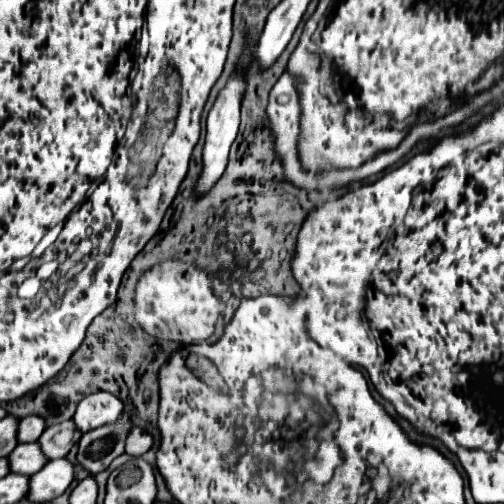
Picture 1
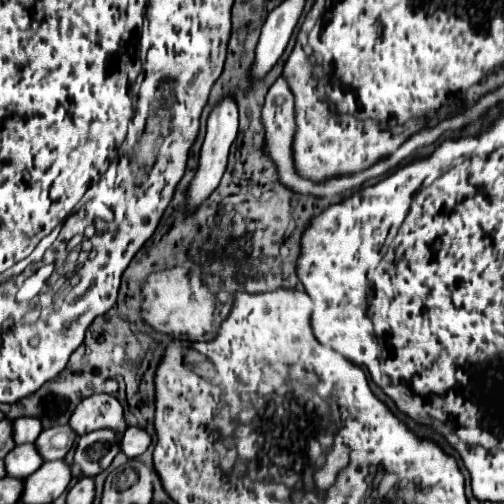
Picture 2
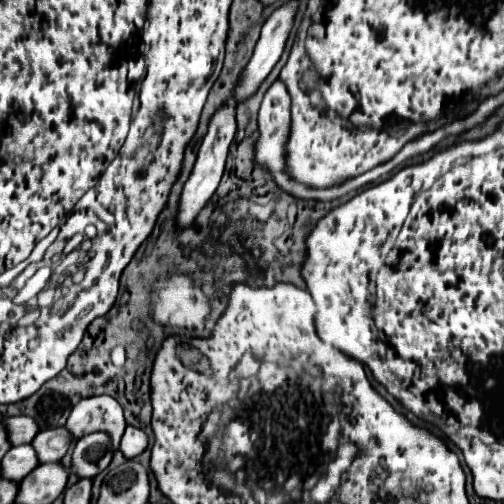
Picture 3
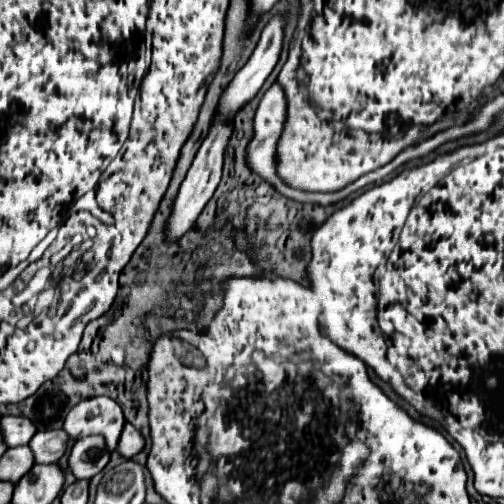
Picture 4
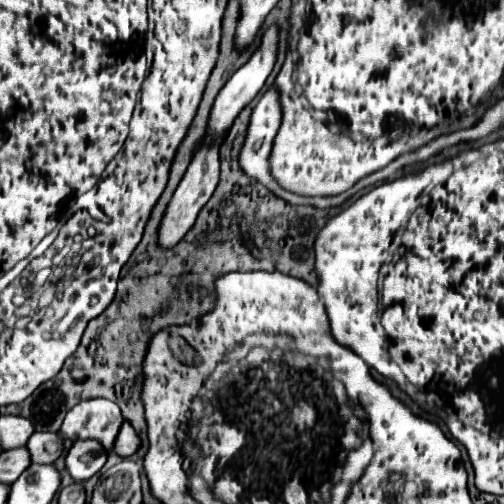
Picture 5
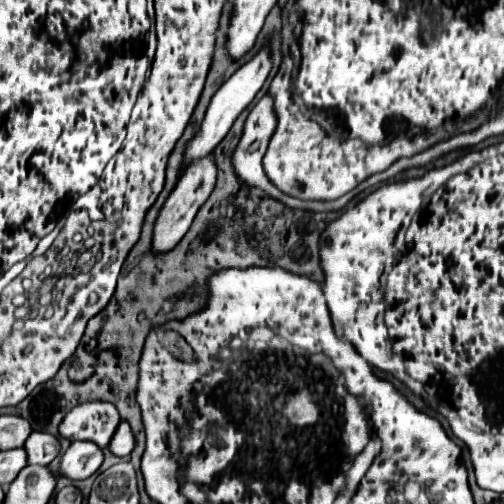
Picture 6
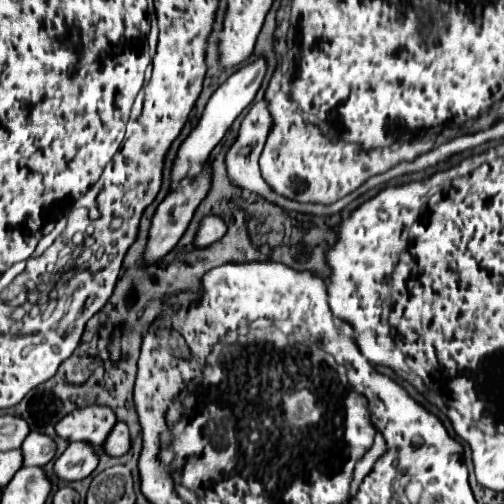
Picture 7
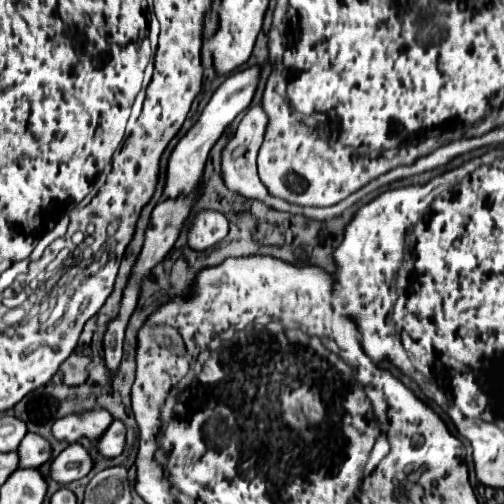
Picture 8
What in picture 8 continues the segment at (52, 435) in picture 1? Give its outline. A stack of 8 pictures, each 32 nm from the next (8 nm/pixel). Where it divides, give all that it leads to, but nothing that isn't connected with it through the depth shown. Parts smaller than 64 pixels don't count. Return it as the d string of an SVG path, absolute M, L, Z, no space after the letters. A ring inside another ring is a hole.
M28 432L18 448L18 454L20 454L20 468L38 468L50 460L52 448L46 438Z

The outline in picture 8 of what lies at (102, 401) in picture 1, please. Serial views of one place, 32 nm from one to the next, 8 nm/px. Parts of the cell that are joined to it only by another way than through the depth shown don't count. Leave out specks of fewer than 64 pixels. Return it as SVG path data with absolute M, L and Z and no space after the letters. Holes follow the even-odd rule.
M104 408L86 410L82 414L70 414L56 420L52 426L52 432L54 432L54 438L68 444L78 442L80 438L88 438L94 442L94 440L100 440L100 436L104 436L104 432L108 430L108 424L112 424L112 418L114 416Z

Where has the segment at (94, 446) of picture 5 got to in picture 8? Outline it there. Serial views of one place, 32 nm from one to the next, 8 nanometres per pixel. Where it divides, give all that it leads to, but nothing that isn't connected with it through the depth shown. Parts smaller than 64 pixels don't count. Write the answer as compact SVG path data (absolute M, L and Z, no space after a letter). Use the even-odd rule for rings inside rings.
M70 444L58 458L52 460L50 476L58 484L70 484L84 478L94 466L92 454L82 444Z

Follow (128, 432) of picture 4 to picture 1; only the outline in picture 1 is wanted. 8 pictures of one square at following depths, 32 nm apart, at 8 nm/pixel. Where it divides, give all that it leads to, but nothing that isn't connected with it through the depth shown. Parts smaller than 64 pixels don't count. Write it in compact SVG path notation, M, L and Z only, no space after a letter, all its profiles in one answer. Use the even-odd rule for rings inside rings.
M138 426L126 438L126 454L130 454L130 456L142 456L152 446L154 446L154 438L146 430L142 430Z

